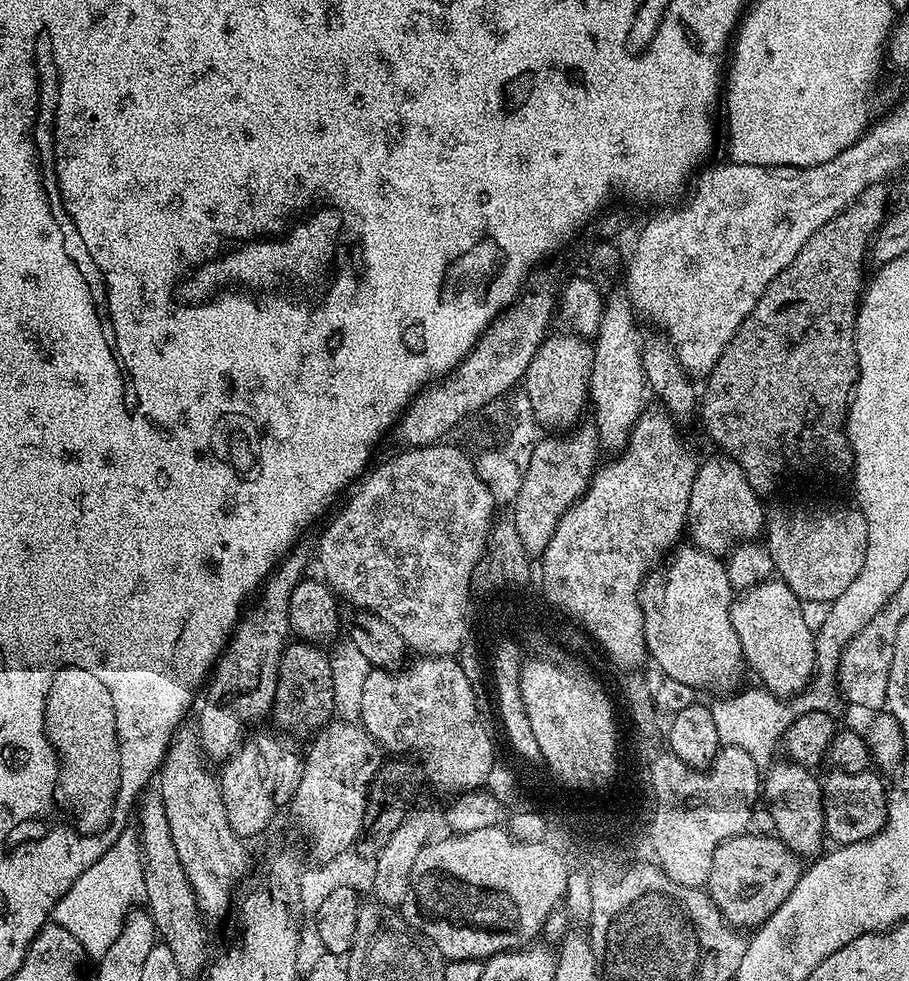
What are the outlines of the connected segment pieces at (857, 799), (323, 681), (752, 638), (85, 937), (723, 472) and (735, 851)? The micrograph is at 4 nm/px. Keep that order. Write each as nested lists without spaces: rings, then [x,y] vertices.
[[[832,770],[829,773],[829,776],[823,777],[822,780],[824,831],[827,839],[836,846],[853,844],[867,840],[868,837],[882,831],[884,823],[888,820],[888,788],[875,776],[877,773],[872,770],[863,772]]]
[[[292,642],[284,649],[279,662],[278,687],[275,691],[271,719],[280,726],[305,726],[309,732],[331,721],[335,707],[329,653],[312,642]]]
[[[779,578],[745,588],[733,599],[730,620],[741,643],[743,663],[756,671],[764,688],[779,697],[794,697],[807,689],[816,670],[816,638],[804,617],[802,602]]]
[[[125,830],[90,870],[78,874],[74,886],[54,906],[51,919],[78,941],[89,958],[99,958],[110,950],[110,942],[118,938],[129,912],[143,900],[144,856],[140,852],[140,837],[135,831]]]
[[[723,454],[715,455],[697,467],[694,486],[690,486],[686,536],[702,551],[727,554],[737,544],[755,541],[756,535],[765,531],[766,511],[761,493],[752,489],[740,464]]]
[[[748,830],[724,840],[714,850],[706,891],[729,924],[741,930],[755,930],[790,898],[798,886],[801,871],[801,857],[790,851],[779,836],[763,836]]]

